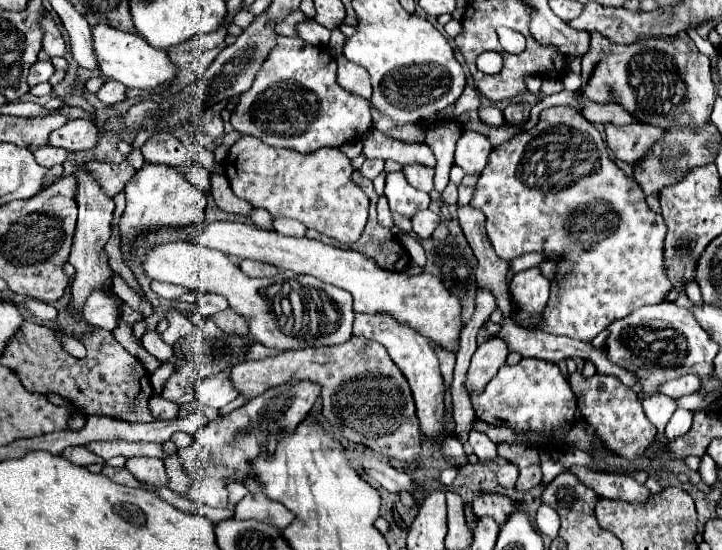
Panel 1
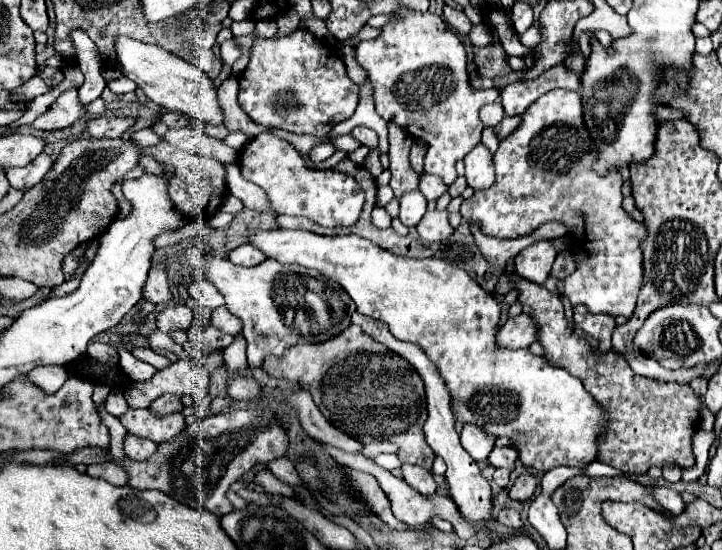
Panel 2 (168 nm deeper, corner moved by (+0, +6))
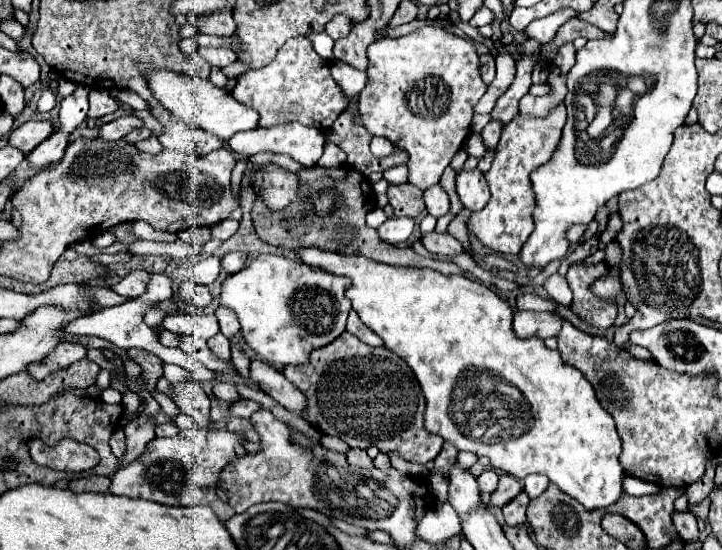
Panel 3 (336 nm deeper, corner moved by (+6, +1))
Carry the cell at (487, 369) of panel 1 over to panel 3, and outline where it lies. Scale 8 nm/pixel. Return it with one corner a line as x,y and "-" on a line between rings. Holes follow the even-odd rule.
517,311
513,317
513,331
521,339
533,335
547,339
555,337
561,329
561,317
557,313
537,313
537,311

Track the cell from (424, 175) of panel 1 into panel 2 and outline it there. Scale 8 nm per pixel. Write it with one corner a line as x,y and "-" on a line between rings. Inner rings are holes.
421,174
419,190
427,200
439,200
447,192
447,184
443,184
443,180
439,180
439,176

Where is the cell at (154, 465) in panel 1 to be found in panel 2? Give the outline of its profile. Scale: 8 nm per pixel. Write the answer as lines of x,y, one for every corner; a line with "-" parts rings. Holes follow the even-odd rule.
125,434
123,448
125,448
125,454
131,460
147,460
151,456
151,452
155,452
157,444
153,440
147,440
147,438
139,438
139,436
133,436
133,434

